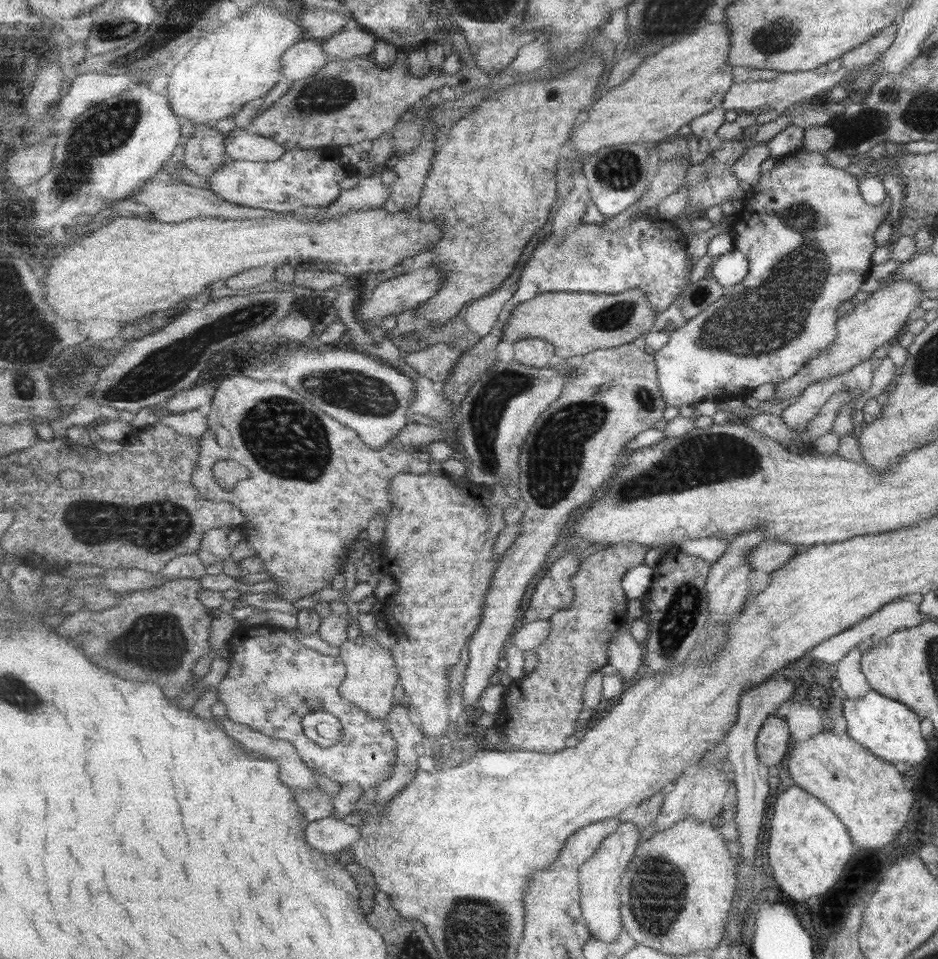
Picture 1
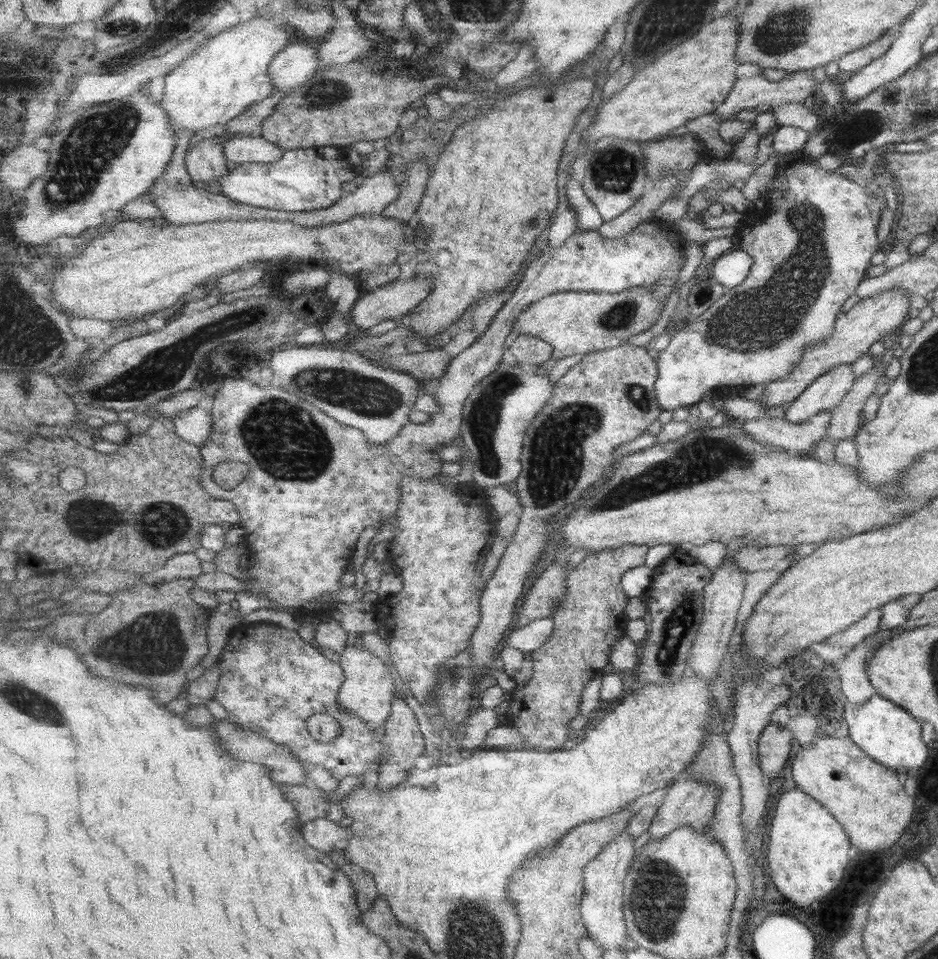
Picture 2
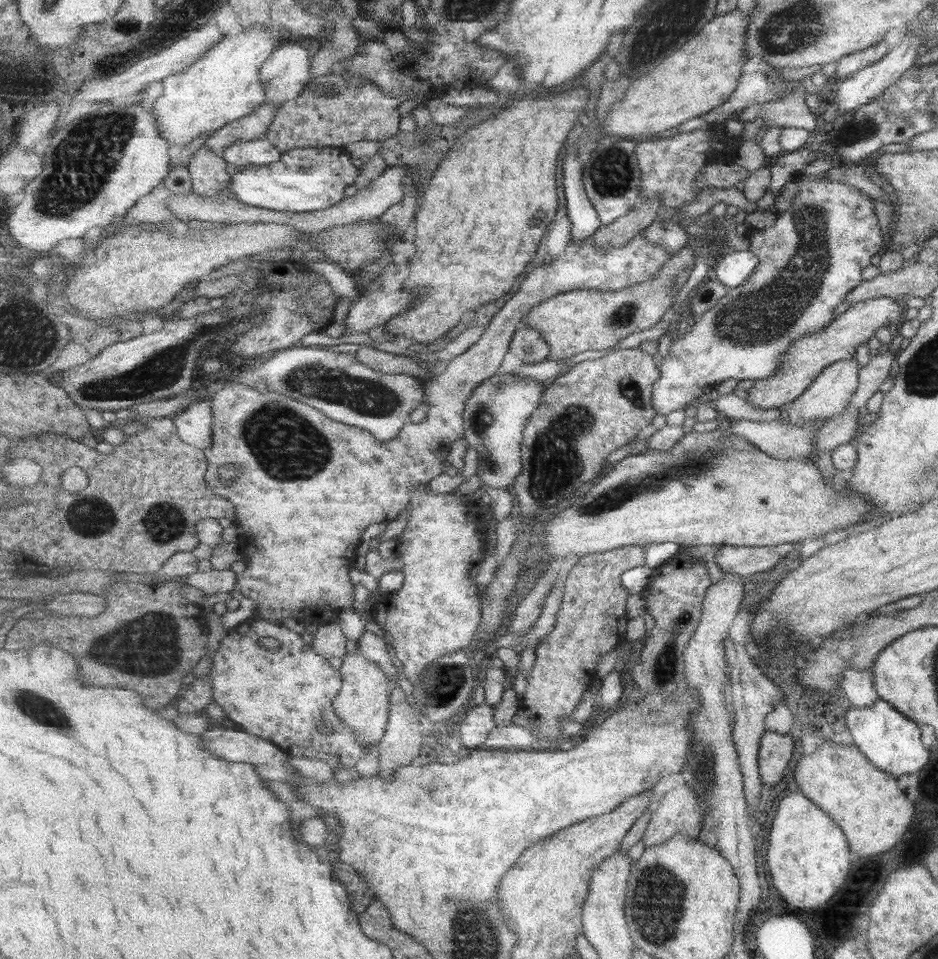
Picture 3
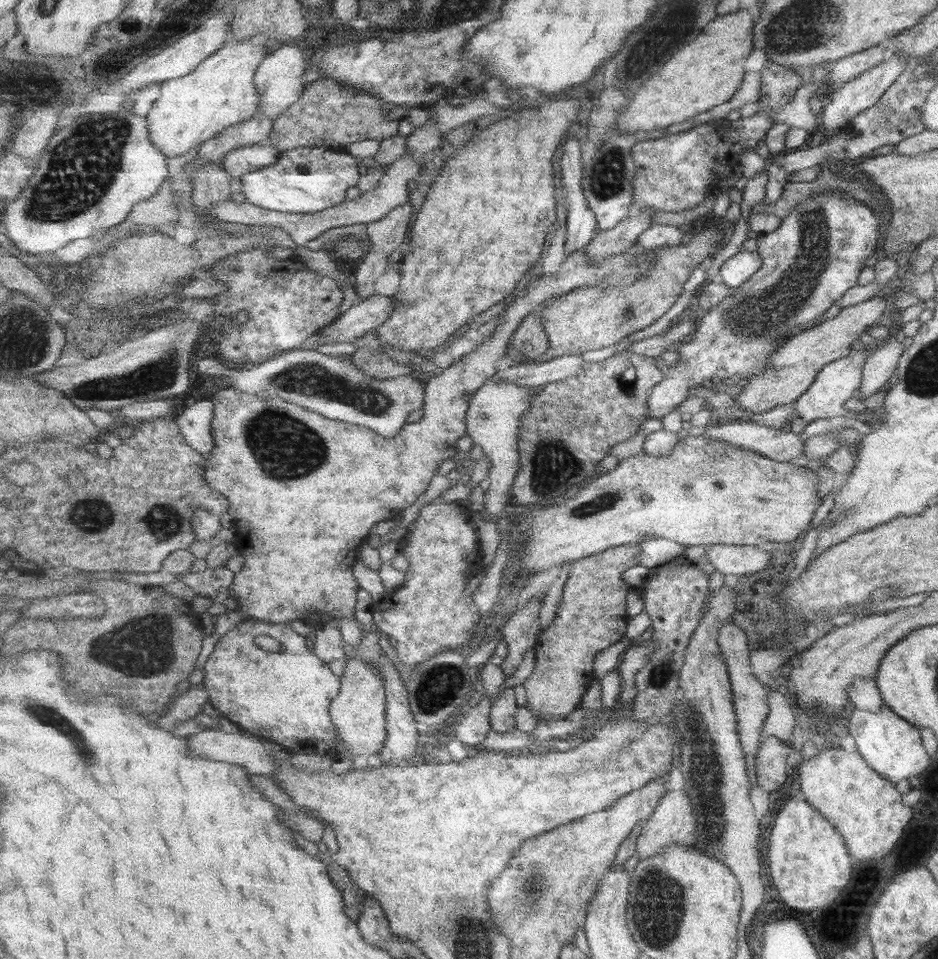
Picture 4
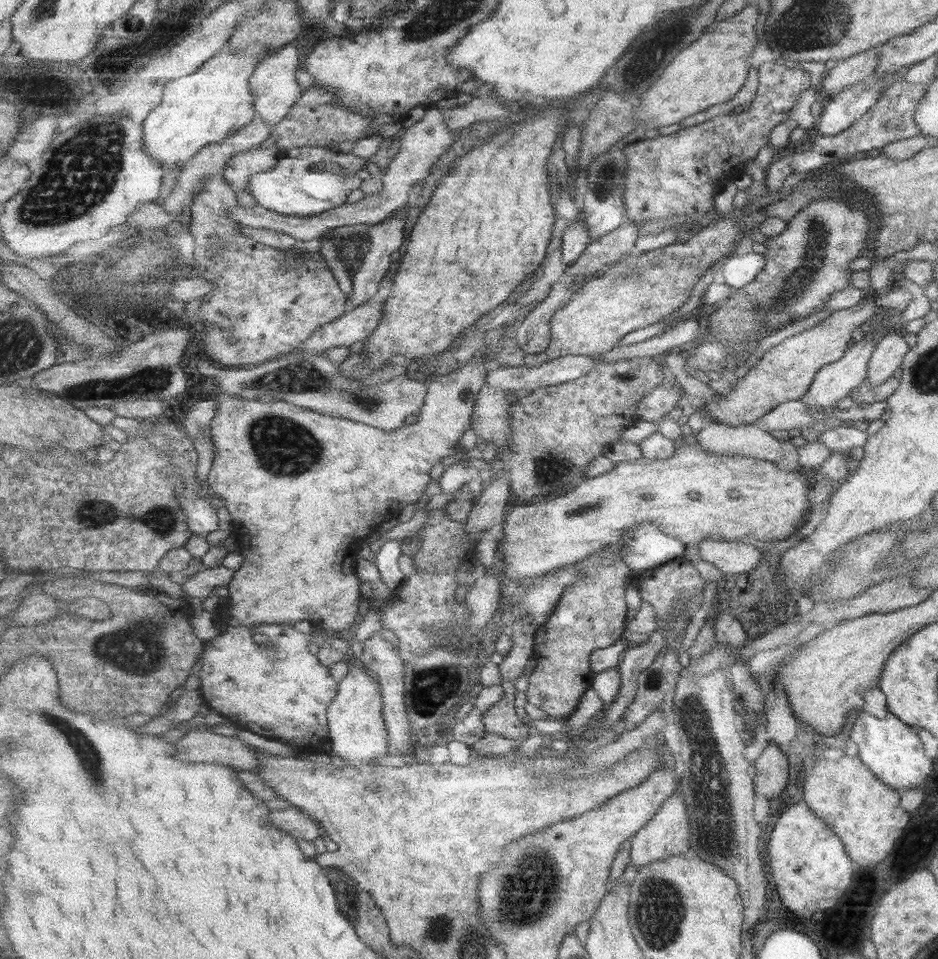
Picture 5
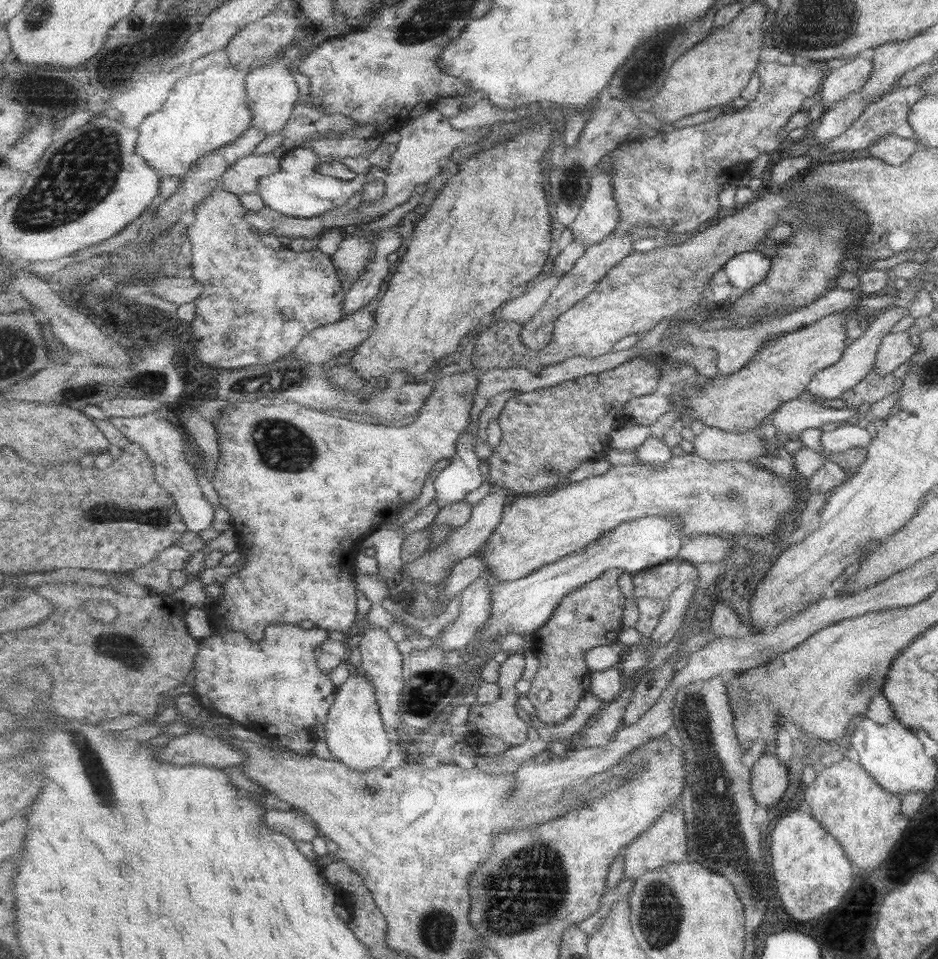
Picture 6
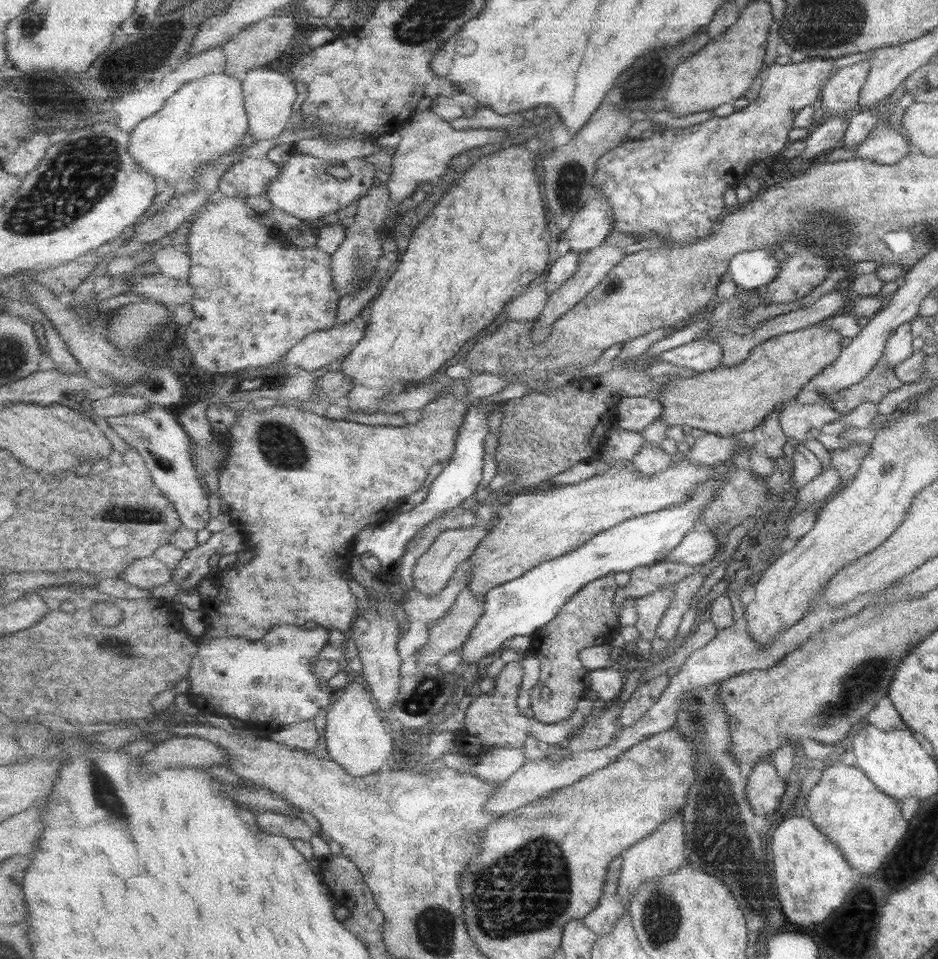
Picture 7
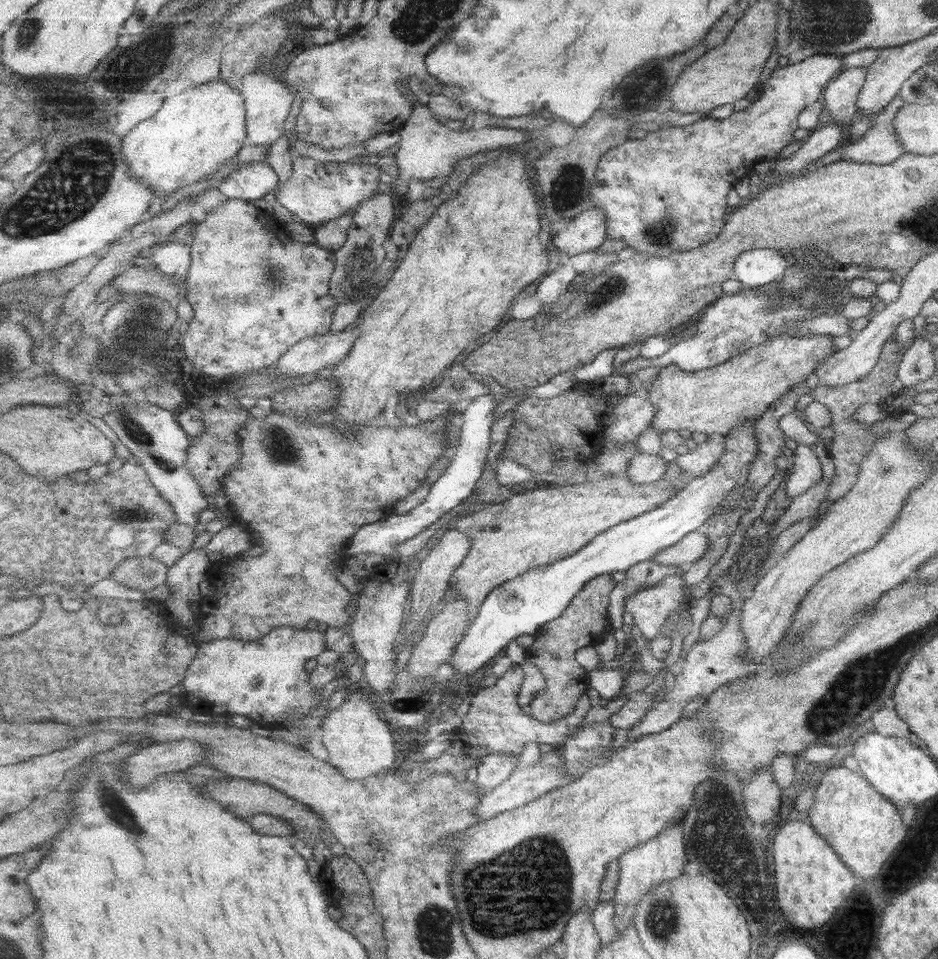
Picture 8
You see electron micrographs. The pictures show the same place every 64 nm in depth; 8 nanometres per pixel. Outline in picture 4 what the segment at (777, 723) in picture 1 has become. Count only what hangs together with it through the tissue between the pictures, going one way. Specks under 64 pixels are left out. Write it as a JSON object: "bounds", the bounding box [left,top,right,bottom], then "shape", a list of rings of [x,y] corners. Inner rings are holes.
{"bounds":[756,736,793,793],"shape":[[[776,736],[766,737],[757,752],[756,784],[769,793],[778,790],[791,772],[787,758],[793,750],[790,742],[782,741]]]}

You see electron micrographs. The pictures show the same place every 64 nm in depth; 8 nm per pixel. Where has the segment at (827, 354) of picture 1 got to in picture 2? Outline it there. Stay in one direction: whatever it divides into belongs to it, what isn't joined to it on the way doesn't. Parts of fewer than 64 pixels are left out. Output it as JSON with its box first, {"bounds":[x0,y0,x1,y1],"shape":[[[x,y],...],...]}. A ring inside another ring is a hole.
{"bounds":[757,288,912,406],"shape":[[[892,288],[862,299],[847,312],[840,312],[836,318],[834,334],[824,342],[806,346],[800,362],[796,363],[796,368],[786,378],[774,380],[774,382],[764,382],[764,392],[757,402],[763,402],[769,406],[782,406],[786,402],[791,403],[818,376],[826,374],[832,368],[842,364],[852,365],[862,354],[870,354],[870,346],[874,342],[882,341],[884,336],[888,336],[890,332],[904,324],[910,307],[910,296],[912,295],[903,292],[900,288]]]}

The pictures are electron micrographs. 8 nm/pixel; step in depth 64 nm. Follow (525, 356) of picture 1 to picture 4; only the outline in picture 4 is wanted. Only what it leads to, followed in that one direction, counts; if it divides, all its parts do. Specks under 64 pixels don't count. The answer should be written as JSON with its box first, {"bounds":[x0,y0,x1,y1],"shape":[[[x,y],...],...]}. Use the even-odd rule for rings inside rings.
{"bounds":[512,311,551,362],"shape":[[[542,311],[533,313],[526,318],[517,330],[512,344],[530,362],[535,362],[536,358],[550,350],[551,340],[544,326]]]}

